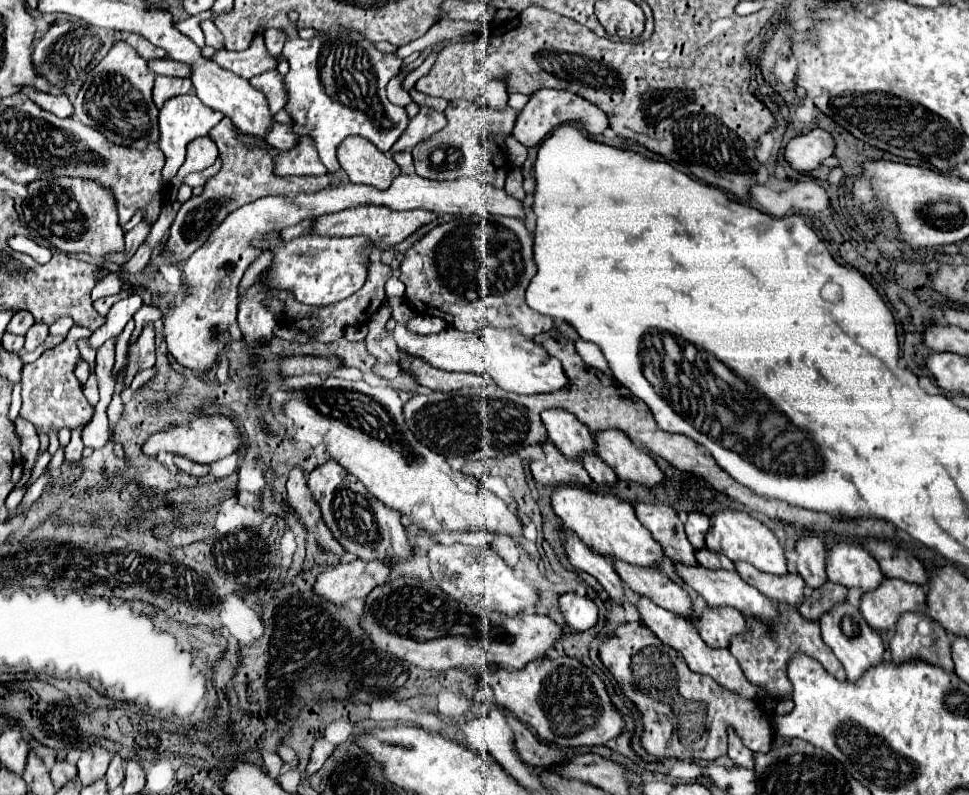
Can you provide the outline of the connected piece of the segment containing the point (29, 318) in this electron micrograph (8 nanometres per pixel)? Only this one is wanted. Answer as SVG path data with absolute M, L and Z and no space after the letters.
M23 309L23 311L17 311L17 313L15 313L15 317L11 319L7 331L9 331L9 333L15 333L15 335L25 335L27 329L29 329L33 323L35 323L35 321L33 321L33 315L31 315L27 309Z

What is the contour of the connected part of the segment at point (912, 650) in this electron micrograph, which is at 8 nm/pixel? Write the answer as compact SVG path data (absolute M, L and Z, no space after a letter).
M907 611L899 617L895 625L895 635L889 641L891 659L895 663L903 663L907 659L919 657L923 661L929 661L933 665L941 665L943 669L953 671L951 661L951 641L947 631L933 623L935 629L931 635L921 635L917 631L917 625L925 619L925 613L913 613Z

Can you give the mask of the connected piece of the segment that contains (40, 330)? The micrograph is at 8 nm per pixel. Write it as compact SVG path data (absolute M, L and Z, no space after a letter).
M35 323L33 329L29 329L29 333L25 335L25 349L27 349L27 351L35 351L37 345L43 343L47 335L49 335L49 325L45 325L45 323Z

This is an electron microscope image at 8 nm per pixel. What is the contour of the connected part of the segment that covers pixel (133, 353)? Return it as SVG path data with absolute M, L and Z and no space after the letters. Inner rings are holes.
M147 323L137 339L127 349L127 361L125 361L125 371L123 371L123 383L125 389L131 385L133 377L139 371L139 365L155 365L155 325Z

